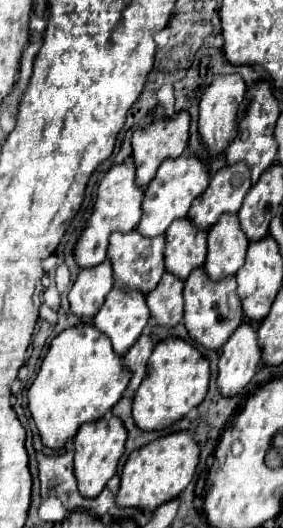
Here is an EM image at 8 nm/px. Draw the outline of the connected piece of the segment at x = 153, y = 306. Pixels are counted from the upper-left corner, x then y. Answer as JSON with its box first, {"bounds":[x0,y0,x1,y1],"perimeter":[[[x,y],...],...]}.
{"bounds":[147,273,183,327],"perimeter":[[[165,273],[155,291],[147,297],[151,317],[161,327],[175,327],[183,319],[183,281]]]}

